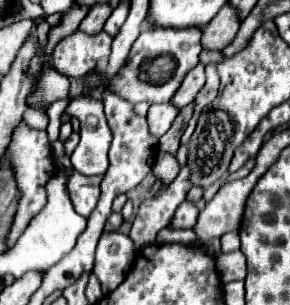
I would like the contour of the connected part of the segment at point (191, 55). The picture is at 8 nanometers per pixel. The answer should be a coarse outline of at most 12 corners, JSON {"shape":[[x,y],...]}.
{"shape":[[201,27],[147,29],[103,87],[129,103],[167,103],[199,63]]}

